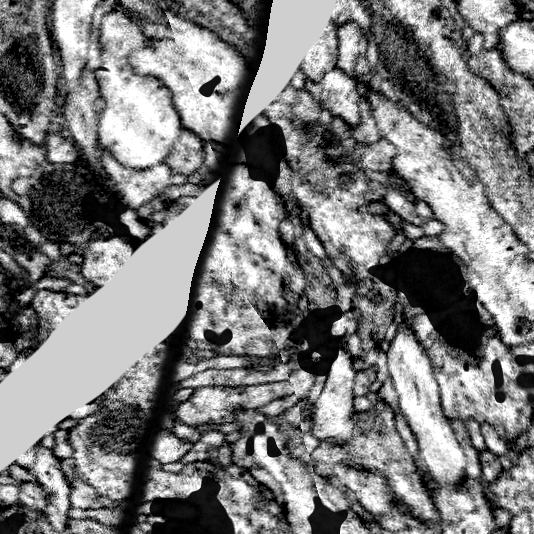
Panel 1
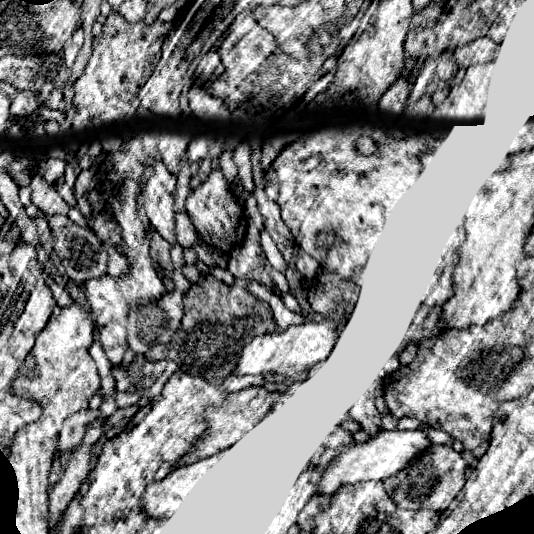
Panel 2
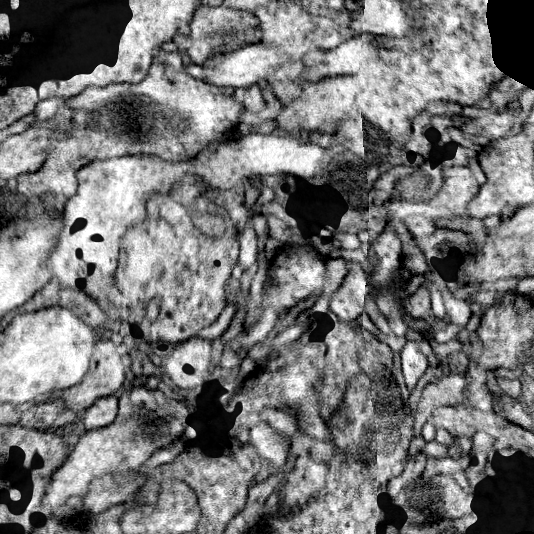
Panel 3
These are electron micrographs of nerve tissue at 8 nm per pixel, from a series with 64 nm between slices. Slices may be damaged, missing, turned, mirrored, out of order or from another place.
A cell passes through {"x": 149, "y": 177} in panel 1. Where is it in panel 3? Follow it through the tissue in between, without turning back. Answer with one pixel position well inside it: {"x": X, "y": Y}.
{"x": 105, "y": 374}

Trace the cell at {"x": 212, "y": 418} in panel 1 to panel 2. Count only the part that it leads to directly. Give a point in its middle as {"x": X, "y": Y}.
{"x": 217, "y": 216}

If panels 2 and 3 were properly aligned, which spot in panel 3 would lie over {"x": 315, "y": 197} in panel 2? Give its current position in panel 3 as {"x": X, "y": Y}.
{"x": 202, "y": 262}

